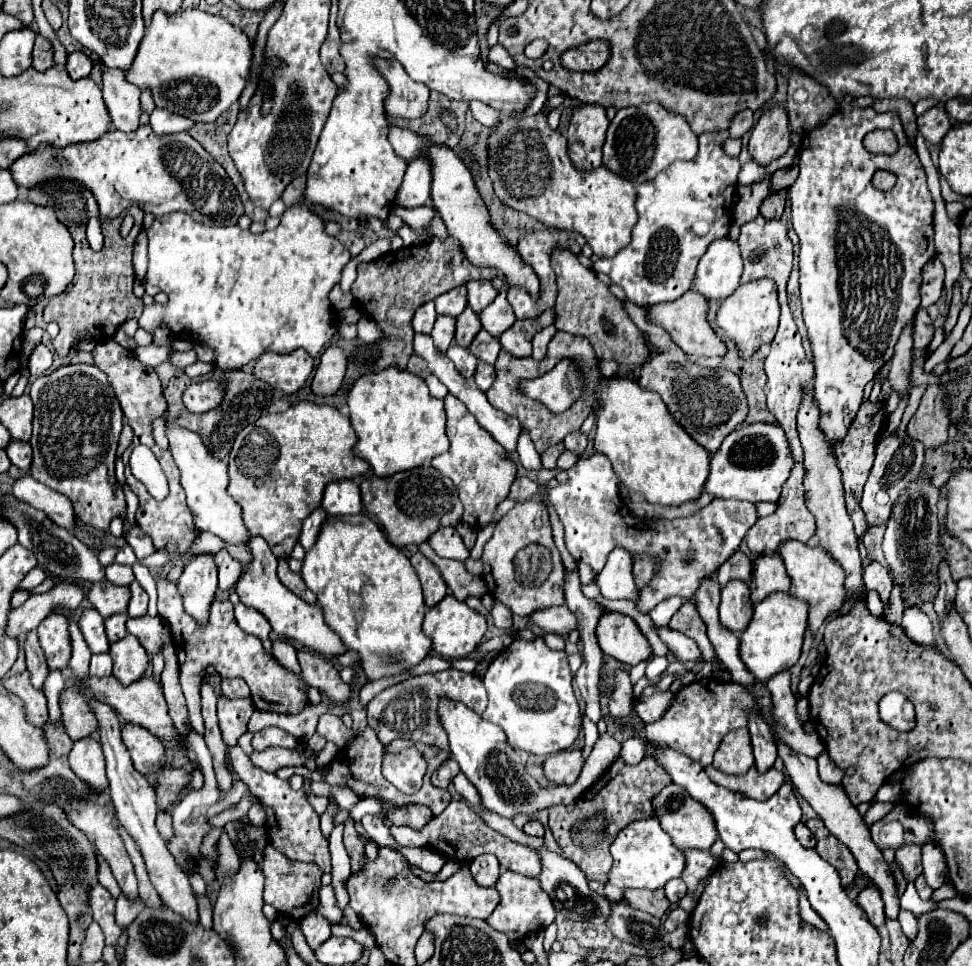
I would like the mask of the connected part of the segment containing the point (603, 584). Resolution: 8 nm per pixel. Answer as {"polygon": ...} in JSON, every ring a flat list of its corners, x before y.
{"polygon":[[616,548,596,578,604,598,624,598,636,602,638,590,632,578,632,554,626,548]]}

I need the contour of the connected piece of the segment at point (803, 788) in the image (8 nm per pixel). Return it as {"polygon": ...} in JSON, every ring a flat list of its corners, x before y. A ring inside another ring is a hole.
{"polygon":[[776,738,776,746,778,746,778,756,784,760,784,768,792,780,792,784,796,786,796,790,802,794,804,800,808,800,808,804,814,808,814,812,824,820,826,828,840,840,844,842,850,852,854,854,856,862,858,862,858,868,862,874,866,874,876,886,878,890,882,892,882,900,884,900,884,914,886,918,890,920,896,920,898,918,898,912,900,912,900,896,898,896,898,890,896,890,896,880,892,876,892,870,890,870,890,864,884,860,880,848,876,848,876,844,872,842,872,836,870,836,870,828,868,824,864,822,864,818,860,816,860,812,856,810,856,806,848,800,846,792,842,786,832,786,832,784,826,784,820,780,818,776,818,768,816,768,816,760,800,754,800,752,794,752,792,748,788,748,782,740]]}

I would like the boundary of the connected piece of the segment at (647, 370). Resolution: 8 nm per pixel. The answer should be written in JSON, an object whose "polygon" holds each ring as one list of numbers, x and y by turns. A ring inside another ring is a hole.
{"polygon":[[626,302,624,308,626,308,628,316,632,318,632,322,640,328,640,332,644,332,648,336,648,342,658,350,658,354,654,354,652,360,648,360,648,364,642,366,638,384,644,390,652,390,652,392,660,394,660,398,664,400,670,416,676,418,676,422,700,446,704,446,710,454,714,454,716,448,720,448,722,440,732,430,740,428,742,422,746,420,748,402,746,402,746,396,742,392,740,378,730,370,708,368,708,366,692,362,674,344,674,340,670,338,670,334,662,326,658,326,654,322,648,322,648,308,640,308,632,302]]}

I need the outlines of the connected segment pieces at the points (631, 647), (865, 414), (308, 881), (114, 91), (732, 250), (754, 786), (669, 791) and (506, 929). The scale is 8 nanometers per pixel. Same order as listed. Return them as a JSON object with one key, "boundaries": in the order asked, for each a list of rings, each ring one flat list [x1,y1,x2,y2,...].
{"boundaries":[[[608,612,600,618,596,636,600,650,622,664,636,666,640,662,648,662,654,656,646,636,630,616]],[[866,400,858,414,854,416,850,428,848,428,848,434,838,440,834,444,834,454,836,454,836,460,838,460,838,468,842,470,842,484,844,484,844,498,846,498,846,508,848,508,848,514,854,522,854,530,856,530,856,536,862,536,866,534,868,530,868,522,864,520,864,512,860,508,860,496,862,496,862,488,868,480,868,472,872,470,872,460,876,456,876,442,886,426,886,404,884,402,872,402,872,400]],[[270,844,264,848,264,858,262,858,262,872,266,876,266,886,264,886,264,902,272,904,280,914,290,916,292,920,302,920,308,912,318,908,318,890,320,890,320,868,316,864,308,862,292,862,288,860,282,852,276,852]],[[106,68,102,94,112,128,120,132,134,132,140,126,140,88,130,84,122,70]],[[732,238,716,240,708,246,700,258,694,290,704,294,708,300,724,300,730,296,742,276,742,256,740,246]],[[714,766,706,768,706,774,720,786,730,788,734,792,744,792,750,798,756,800,768,800,778,792,778,788,786,782,786,772,770,768,768,772,758,772,756,766,750,768,750,772,740,774,740,776,728,776]],[[676,784,660,790,660,794,654,798,654,808,656,808,656,818,660,820,662,828,672,836,676,848,680,850,690,850,690,848,708,850,718,838,716,824,708,808,704,808,698,800,692,800,692,796,688,796,688,792,684,792,684,788]],[[502,872,498,882,496,882,496,890,500,892,502,900,500,904,496,906,496,910,488,916,488,924,498,930,498,932,504,932,506,936,510,936,510,940,524,940,528,932,532,930,540,930,540,928,546,928,548,924,554,922,554,916,556,916,556,910,552,906,552,900,550,896,540,888,540,882,538,878,526,878,526,876,520,876,516,872]]]}

